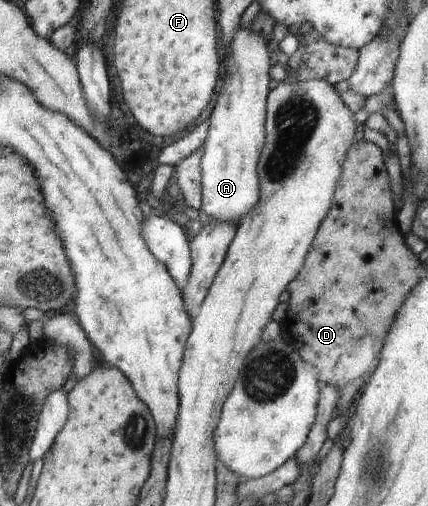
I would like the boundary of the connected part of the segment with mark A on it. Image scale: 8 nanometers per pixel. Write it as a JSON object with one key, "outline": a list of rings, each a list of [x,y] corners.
{"outline":[[[251,26],[239,28],[233,36],[233,40],[227,44],[227,58],[229,58],[229,68],[227,68],[227,78],[219,100],[215,102],[215,108],[209,118],[209,128],[206,140],[203,144],[203,156],[200,162],[202,204],[201,210],[219,222],[233,222],[239,226],[239,222],[253,210],[257,208],[257,202],[261,198],[261,184],[257,176],[257,164],[265,146],[265,124],[266,124],[266,103],[270,92],[269,69],[273,65],[269,58],[268,42],[255,32]]]}

